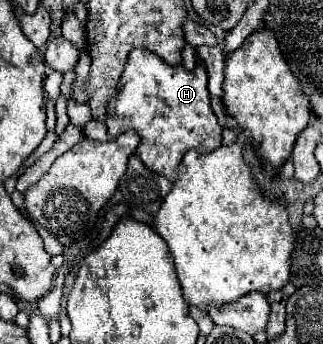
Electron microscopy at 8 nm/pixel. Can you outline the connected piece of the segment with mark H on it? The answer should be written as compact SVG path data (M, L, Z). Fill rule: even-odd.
M135 49L129 55L127 67L121 75L121 89L109 101L107 129L115 139L119 133L137 131L141 143L137 155L155 173L163 173L169 181L175 179L175 169L189 149L209 153L221 147L221 125L211 111L211 95L207 89L207 71L197 63L195 71L187 71L183 65L171 67L159 55Z

